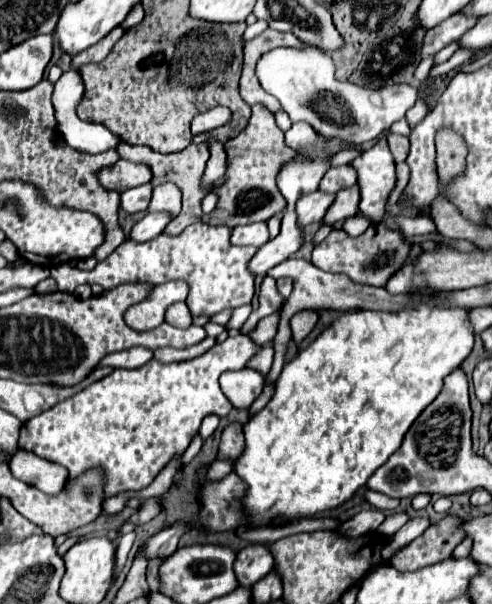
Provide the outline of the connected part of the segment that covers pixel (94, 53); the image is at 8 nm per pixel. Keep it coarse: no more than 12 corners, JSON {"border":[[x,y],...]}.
{"border":[[116,27],[98,45],[88,47],[74,57],[72,69],[82,63],[102,61],[114,43],[124,35],[122,27]]}

